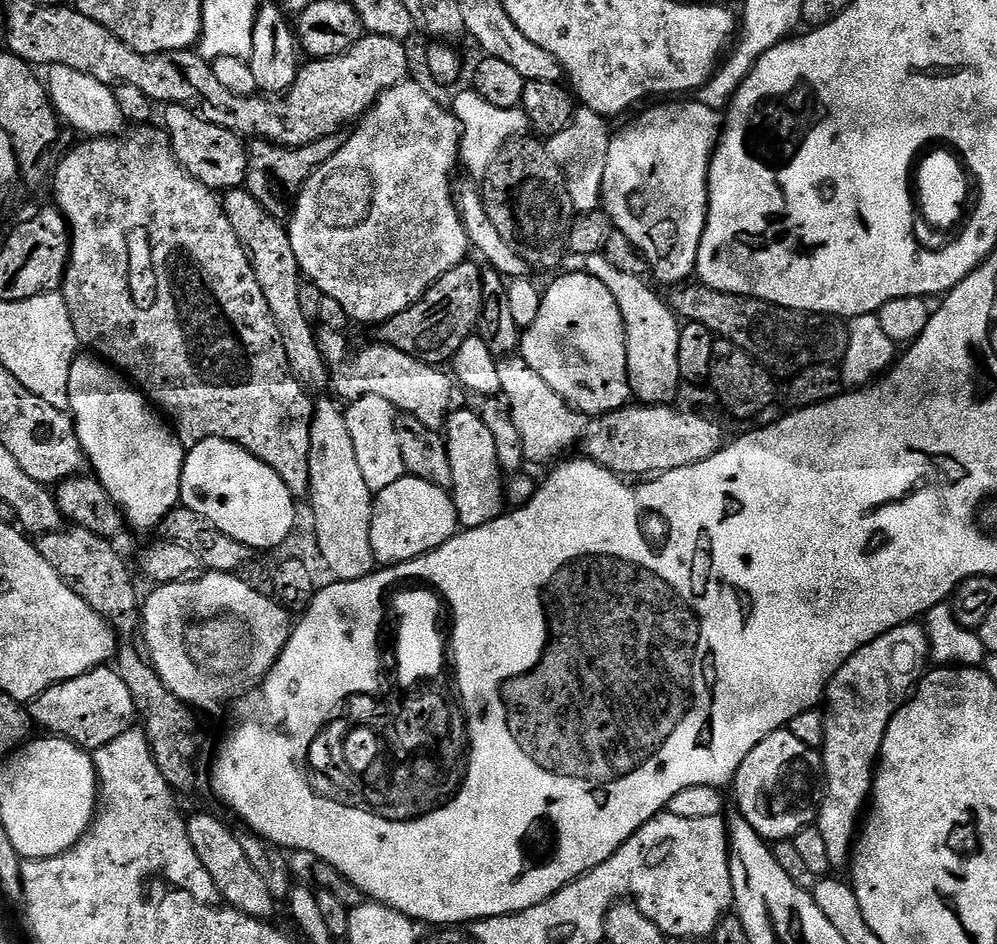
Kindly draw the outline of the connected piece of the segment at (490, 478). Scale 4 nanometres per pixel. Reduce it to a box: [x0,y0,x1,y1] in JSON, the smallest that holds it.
[444,409,506,530]

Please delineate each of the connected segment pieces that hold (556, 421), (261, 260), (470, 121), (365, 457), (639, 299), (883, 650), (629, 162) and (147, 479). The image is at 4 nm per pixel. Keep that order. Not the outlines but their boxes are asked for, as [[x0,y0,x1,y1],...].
[[499,354,589,465],[222,187,330,389],[450,90,530,181],[344,396,406,494],[566,251,682,405],[818,622,929,870],[603,98,722,286],[68,354,186,532]]

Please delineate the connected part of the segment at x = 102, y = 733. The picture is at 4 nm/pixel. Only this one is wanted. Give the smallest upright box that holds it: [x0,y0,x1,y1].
[30,666,136,750]

